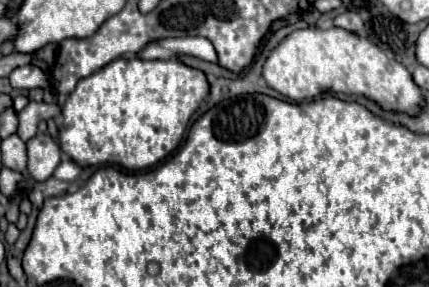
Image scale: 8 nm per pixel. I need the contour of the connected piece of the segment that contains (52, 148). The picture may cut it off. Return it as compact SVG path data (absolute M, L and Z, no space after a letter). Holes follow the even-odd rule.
M37 133L31 143L27 141L27 173L31 175L33 181L45 181L53 175L55 167L61 161L61 147L57 141L53 141L47 133ZM29 147L31 147L31 157L29 157Z

